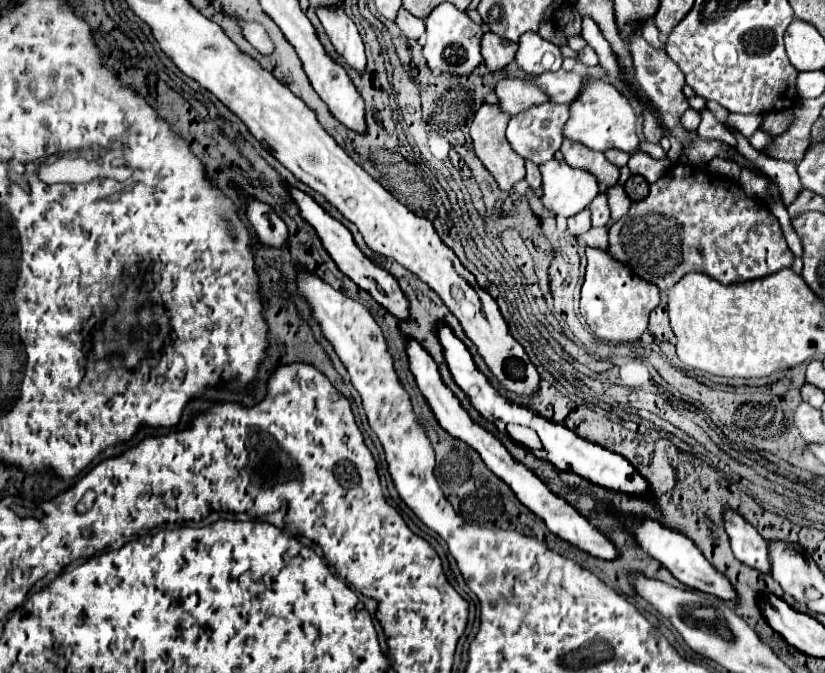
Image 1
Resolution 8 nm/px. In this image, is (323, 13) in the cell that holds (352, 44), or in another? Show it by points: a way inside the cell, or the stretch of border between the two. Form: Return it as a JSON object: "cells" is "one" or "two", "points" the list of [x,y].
{"cells":"one","points":[[338,30]]}

